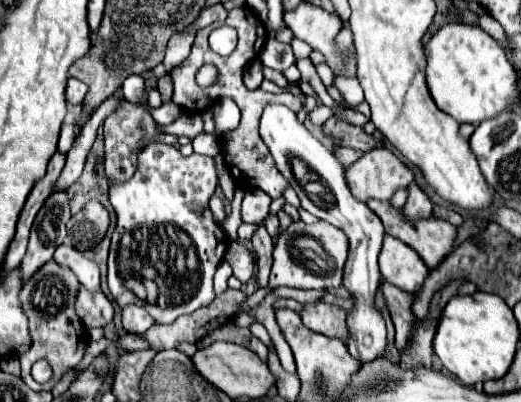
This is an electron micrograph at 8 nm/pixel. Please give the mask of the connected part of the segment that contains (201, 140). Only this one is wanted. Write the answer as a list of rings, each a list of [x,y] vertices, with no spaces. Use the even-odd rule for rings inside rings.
[[[201,132],[199,136],[193,138],[193,150],[195,150],[197,154],[203,154],[203,156],[215,156],[215,154],[219,154],[221,144],[219,144],[219,140],[215,138],[215,134],[205,134],[205,132]]]

